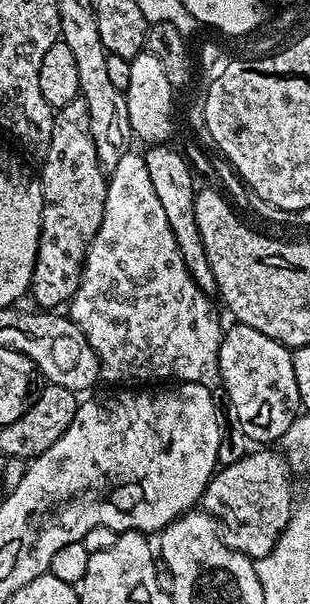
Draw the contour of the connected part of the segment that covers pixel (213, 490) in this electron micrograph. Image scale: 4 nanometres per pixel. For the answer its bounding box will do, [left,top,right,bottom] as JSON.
[202,450,294,561]

